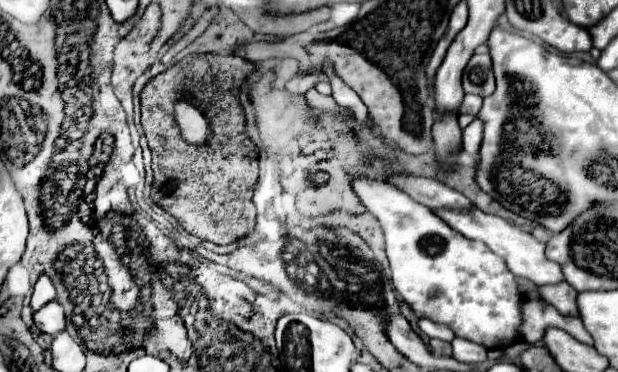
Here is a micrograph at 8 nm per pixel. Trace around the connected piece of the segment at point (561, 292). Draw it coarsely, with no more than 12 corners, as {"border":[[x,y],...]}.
{"border":[[570,284],[540,286],[540,296],[560,314],[578,316]]}

